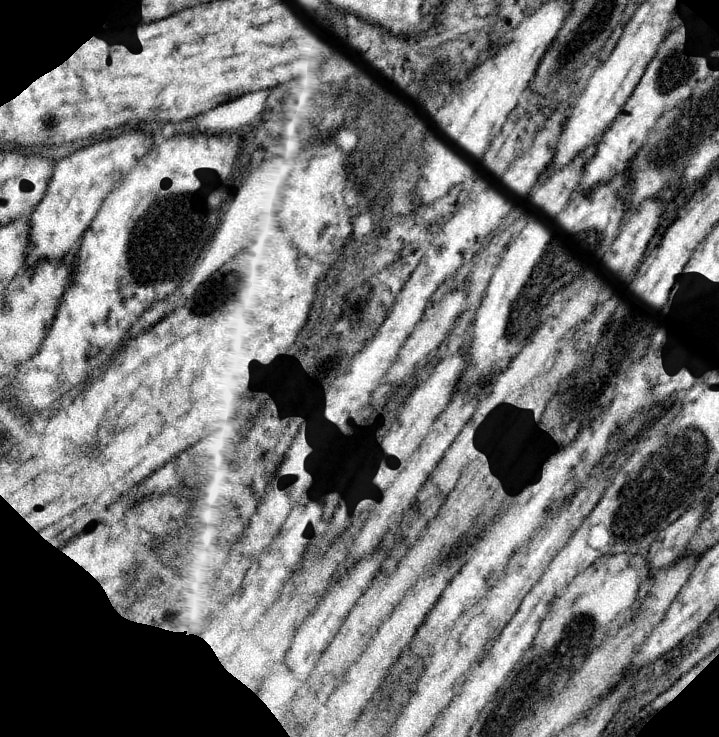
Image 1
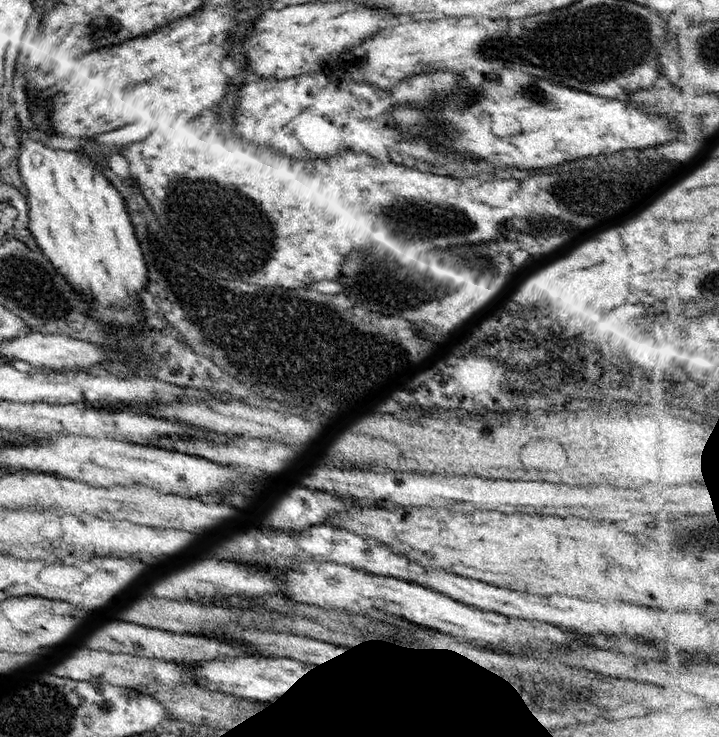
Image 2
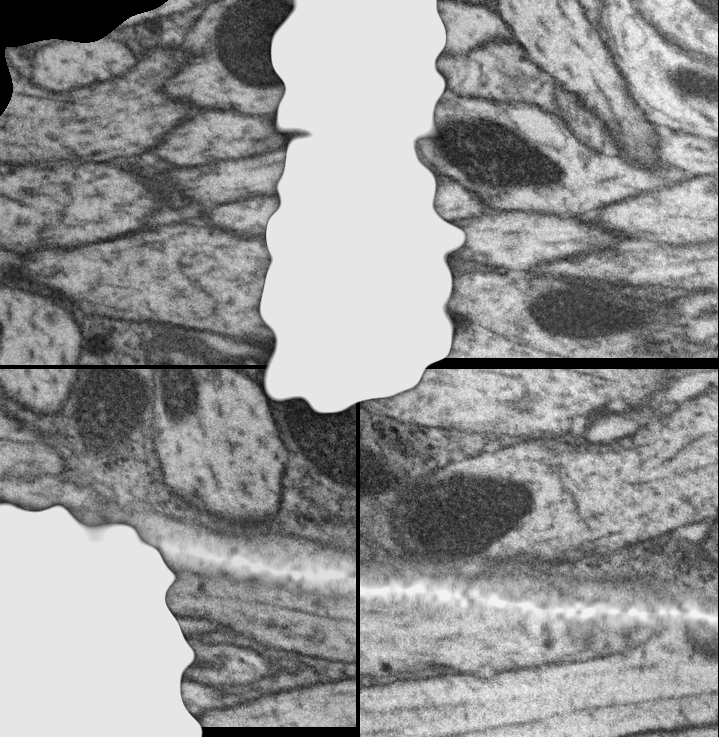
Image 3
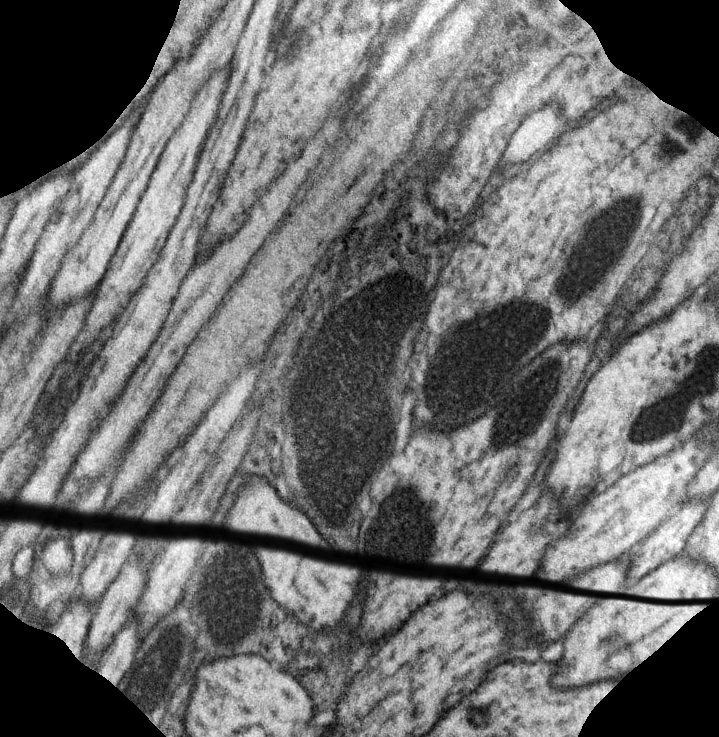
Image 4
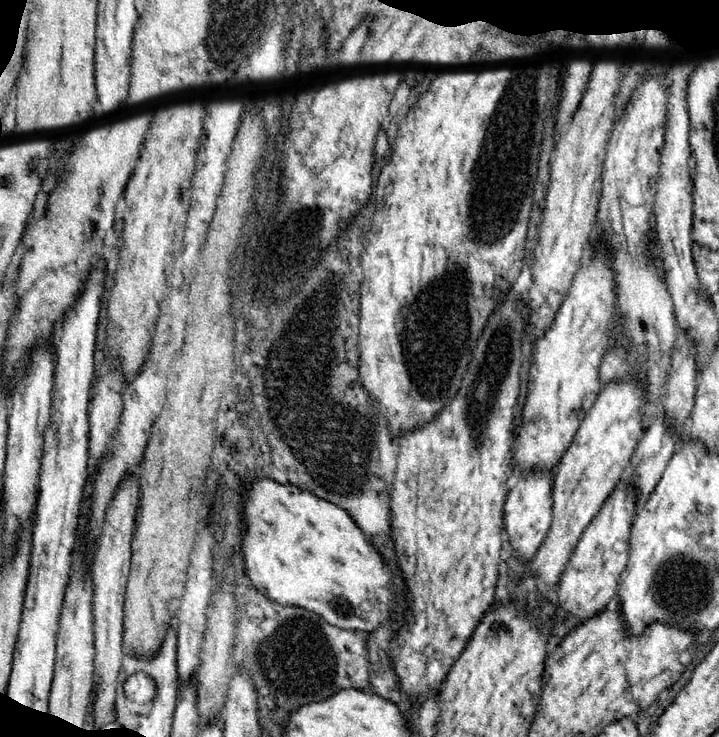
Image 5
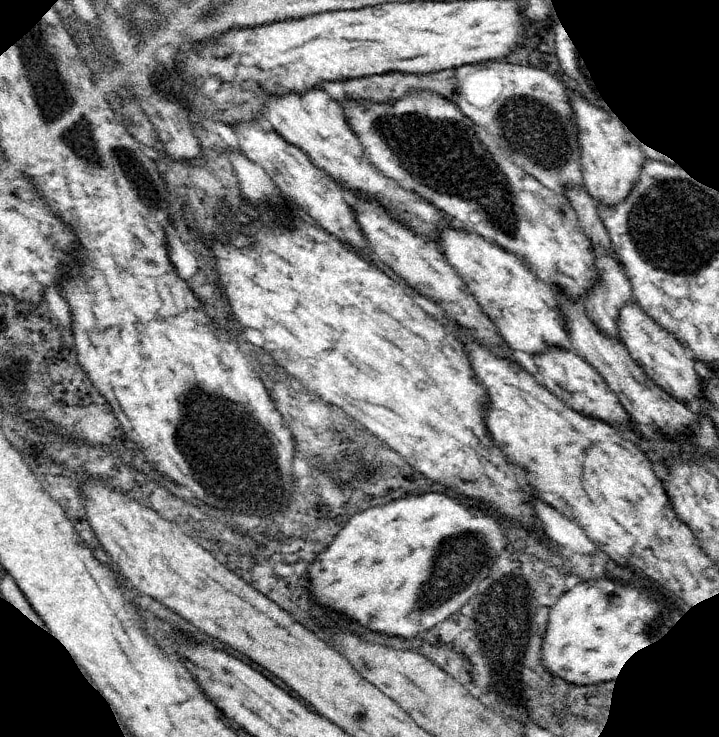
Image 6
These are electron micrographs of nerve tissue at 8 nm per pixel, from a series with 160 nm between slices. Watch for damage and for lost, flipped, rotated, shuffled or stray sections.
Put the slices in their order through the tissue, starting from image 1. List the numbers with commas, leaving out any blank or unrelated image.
1, 2, 4, 5, 3, 6

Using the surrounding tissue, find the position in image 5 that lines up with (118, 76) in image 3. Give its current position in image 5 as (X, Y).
(611, 719)

